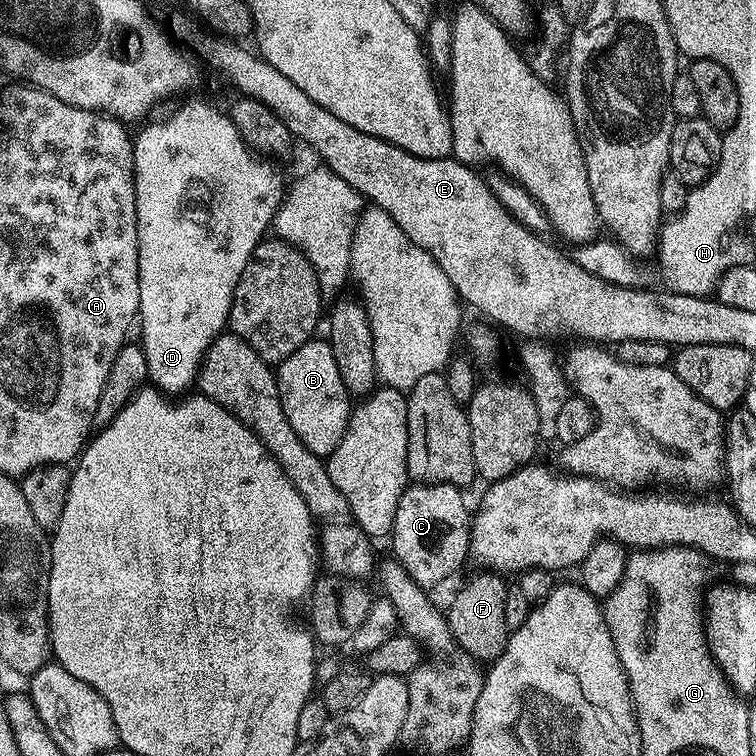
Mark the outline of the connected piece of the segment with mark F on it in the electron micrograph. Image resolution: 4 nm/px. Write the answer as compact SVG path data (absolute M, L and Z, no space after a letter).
M484 570L479 574L481 576L474 576L461 586L460 593L452 600L452 605L446 608L446 615L460 649L477 662L491 662L499 658L502 650L506 650L510 635L506 626L506 590L509 585L504 581L503 575L495 572Z

